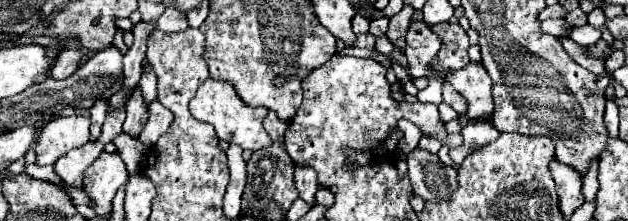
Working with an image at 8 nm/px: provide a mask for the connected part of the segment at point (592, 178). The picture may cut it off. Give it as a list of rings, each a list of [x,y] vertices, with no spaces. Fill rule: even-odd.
[[[598,159],[592,161],[590,170],[582,177],[582,194],[588,202],[596,200],[598,192]]]

